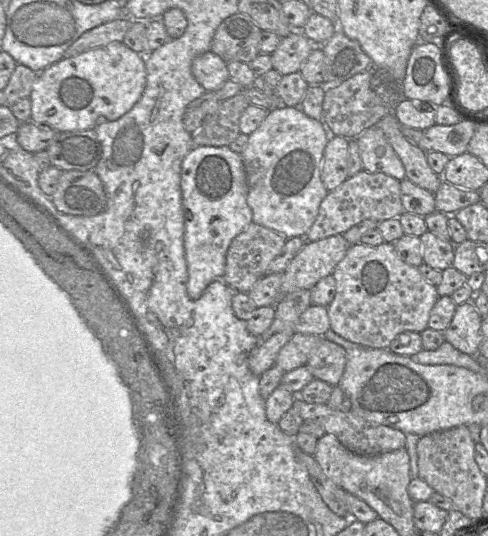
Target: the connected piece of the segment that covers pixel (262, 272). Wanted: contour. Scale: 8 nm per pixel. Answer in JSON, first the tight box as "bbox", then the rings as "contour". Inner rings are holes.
{"bbox":[222,222,287,293],"contour":[[[251,222],[231,242],[227,254],[222,280],[234,291],[248,293],[267,274],[271,262],[281,252],[287,238],[281,234]]]}

